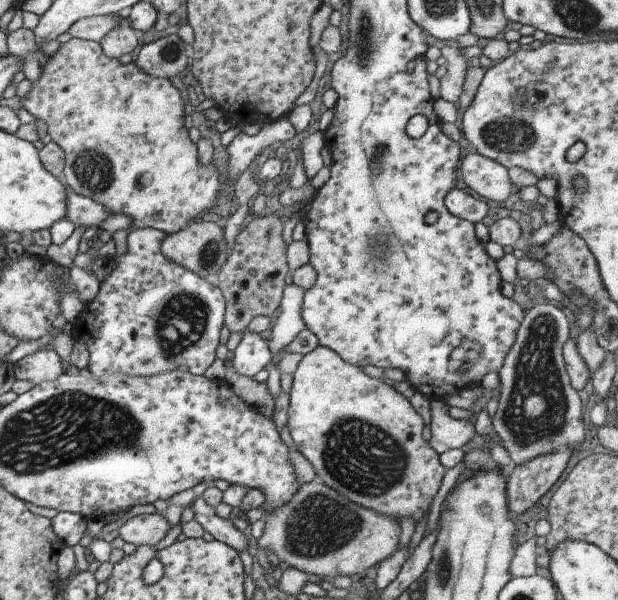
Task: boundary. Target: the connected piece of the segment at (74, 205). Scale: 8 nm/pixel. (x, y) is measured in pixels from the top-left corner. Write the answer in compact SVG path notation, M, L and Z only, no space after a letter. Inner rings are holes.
M64 183L64 194L66 194L65 218L75 226L98 227L98 224L110 216L108 210L104 210L100 204L96 204L90 198L79 196L72 192L70 186Z

